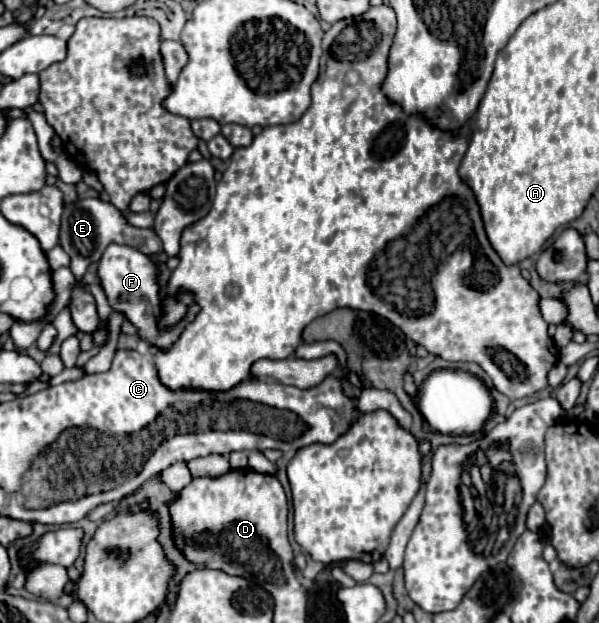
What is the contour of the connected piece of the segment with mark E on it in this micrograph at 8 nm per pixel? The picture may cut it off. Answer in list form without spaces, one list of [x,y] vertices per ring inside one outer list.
[[[86,198],[82,202],[74,202],[64,206],[64,214],[62,214],[62,228],[60,228],[60,246],[64,248],[64,252],[70,256],[70,270],[74,272],[74,276],[80,280],[86,272],[86,268],[92,262],[98,262],[102,252],[106,250],[106,246],[110,242],[116,244],[126,244],[126,246],[134,246],[144,254],[160,254],[162,252],[162,242],[156,236],[154,230],[142,230],[132,226],[124,212],[116,210],[116,206],[112,206],[112,202],[104,202],[100,198]]]

